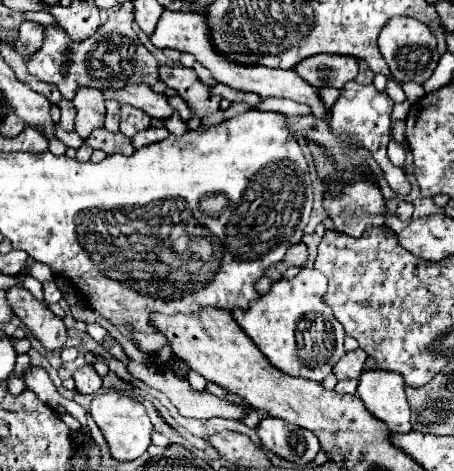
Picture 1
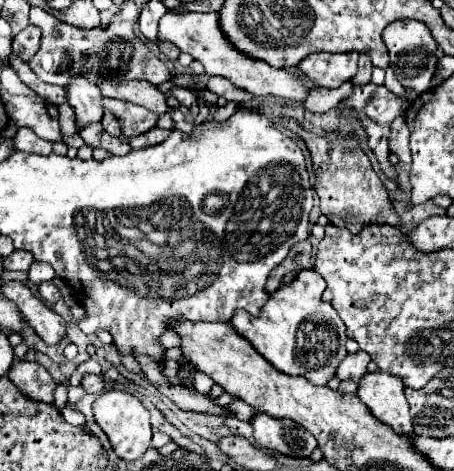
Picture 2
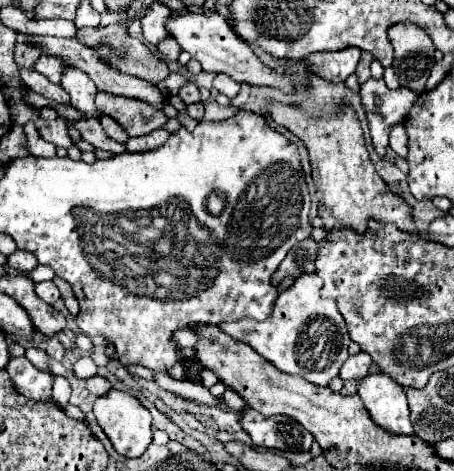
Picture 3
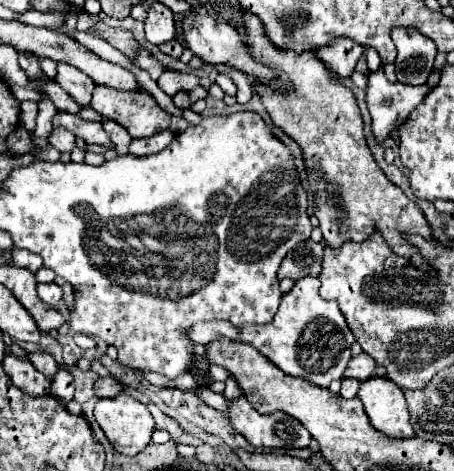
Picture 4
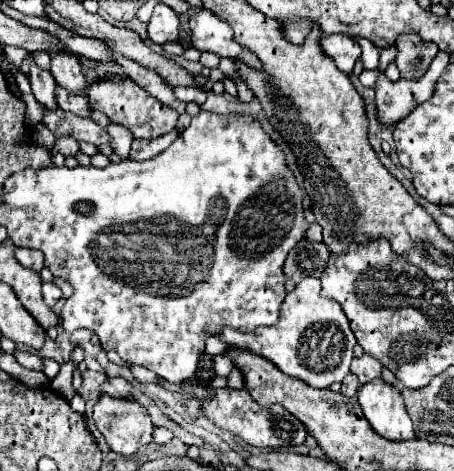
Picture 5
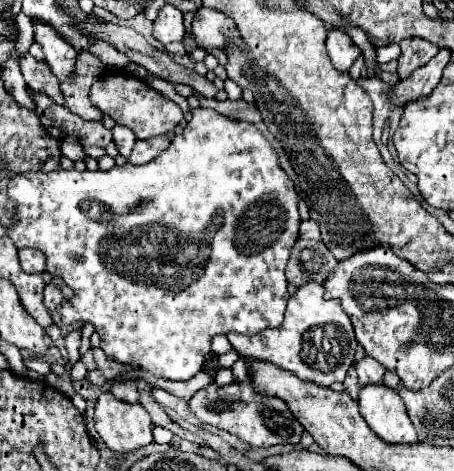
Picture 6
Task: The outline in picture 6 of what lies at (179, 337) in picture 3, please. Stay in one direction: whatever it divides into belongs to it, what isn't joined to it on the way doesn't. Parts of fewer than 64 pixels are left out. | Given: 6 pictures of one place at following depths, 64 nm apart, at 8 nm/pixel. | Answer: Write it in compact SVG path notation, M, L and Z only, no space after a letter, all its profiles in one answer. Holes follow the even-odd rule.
M316 282L300 286L296 294L290 296L280 328L266 328L252 336L228 332L226 338L240 356L272 362L300 380L308 380L318 386L342 382L348 368L354 364L354 350L358 346L348 314L342 310L338 300L326 300L322 284Z

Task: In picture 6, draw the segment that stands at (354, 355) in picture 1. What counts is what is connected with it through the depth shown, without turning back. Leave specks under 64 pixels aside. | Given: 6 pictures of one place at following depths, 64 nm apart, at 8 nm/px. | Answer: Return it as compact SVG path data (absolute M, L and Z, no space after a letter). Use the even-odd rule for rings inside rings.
M364 356L360 362L354 362L354 368L358 372L360 386L366 386L366 384L382 384L384 366L378 364L378 360L372 360L370 356Z

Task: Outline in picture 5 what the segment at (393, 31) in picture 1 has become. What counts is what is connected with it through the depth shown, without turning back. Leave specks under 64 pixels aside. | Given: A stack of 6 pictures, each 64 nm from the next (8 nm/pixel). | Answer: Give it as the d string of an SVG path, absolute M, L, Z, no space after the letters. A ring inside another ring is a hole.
M404 34L396 36L396 66L400 70L400 78L406 80L418 80L426 70L432 58L438 52L438 46L434 42L428 42L416 34Z

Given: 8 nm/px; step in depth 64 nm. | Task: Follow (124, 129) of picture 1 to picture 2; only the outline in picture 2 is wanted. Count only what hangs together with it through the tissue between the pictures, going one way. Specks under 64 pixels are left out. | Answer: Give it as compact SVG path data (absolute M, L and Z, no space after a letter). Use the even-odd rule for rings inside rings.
M102 98L102 104L104 104L104 108L116 112L120 126L122 126L122 134L128 138L144 134L156 126L158 116L154 112L148 112L142 106L128 104L124 100L112 100L112 98Z

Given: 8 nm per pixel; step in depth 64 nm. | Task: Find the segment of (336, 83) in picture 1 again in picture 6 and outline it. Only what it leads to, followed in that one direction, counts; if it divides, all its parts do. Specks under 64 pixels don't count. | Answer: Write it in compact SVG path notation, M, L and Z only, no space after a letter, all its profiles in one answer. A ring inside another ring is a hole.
M330 30L326 36L326 50L332 58L334 66L340 72L348 72L354 60L360 56L360 48L352 42L352 38L344 30Z

